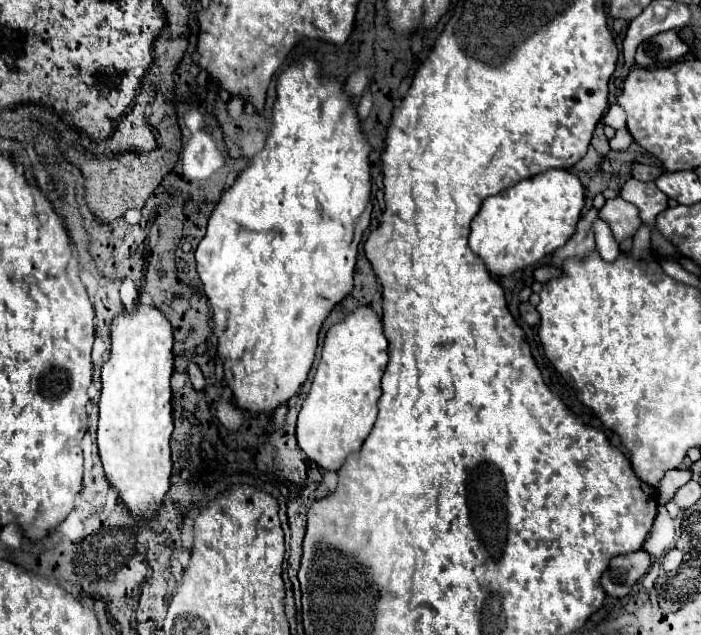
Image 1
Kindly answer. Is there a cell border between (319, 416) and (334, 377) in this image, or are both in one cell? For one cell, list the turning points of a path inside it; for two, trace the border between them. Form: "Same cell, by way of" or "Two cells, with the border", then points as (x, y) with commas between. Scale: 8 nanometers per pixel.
Same cell, by way of (325, 409)

